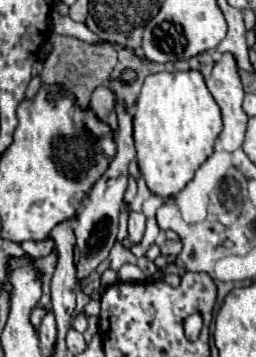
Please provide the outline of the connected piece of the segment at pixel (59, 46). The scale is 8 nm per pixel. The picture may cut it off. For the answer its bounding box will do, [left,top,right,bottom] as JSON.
[41,35,117,107]

